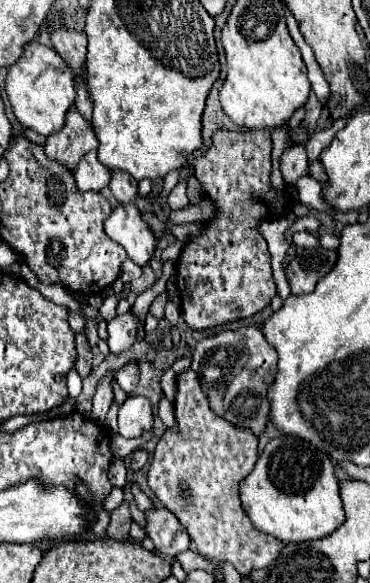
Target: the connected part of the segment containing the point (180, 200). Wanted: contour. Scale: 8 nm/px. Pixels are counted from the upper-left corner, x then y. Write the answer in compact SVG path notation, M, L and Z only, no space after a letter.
M188 164L180 170L179 181L168 195L168 205L172 211L182 209L189 204L186 184L188 178L191 176L191 171L187 168L189 168Z

